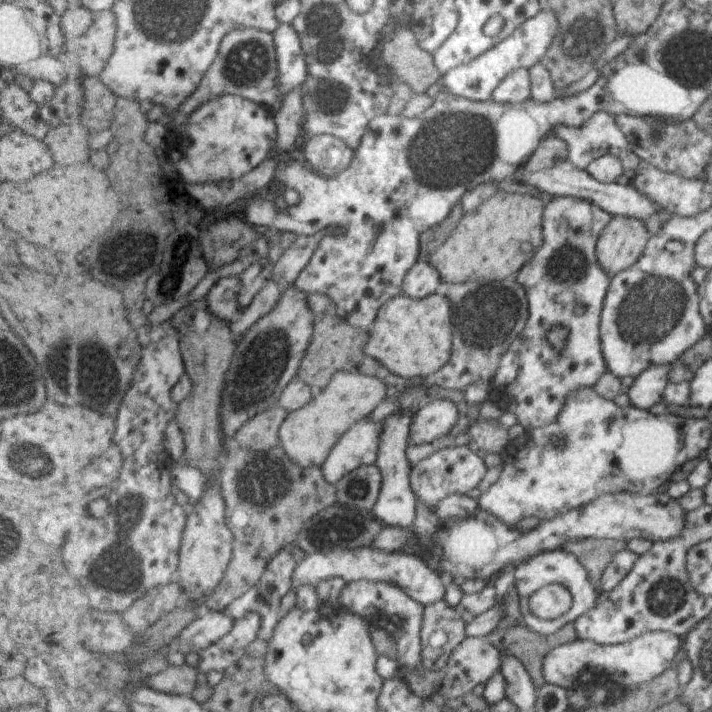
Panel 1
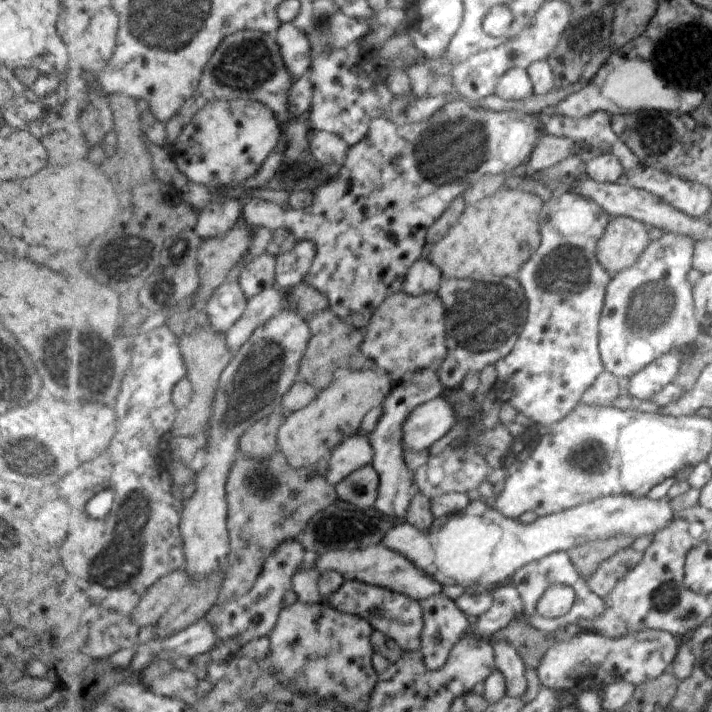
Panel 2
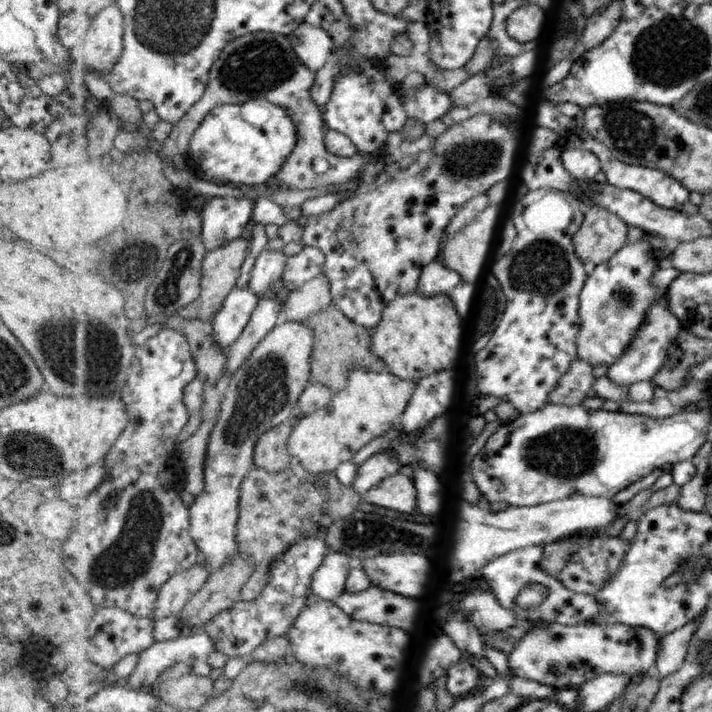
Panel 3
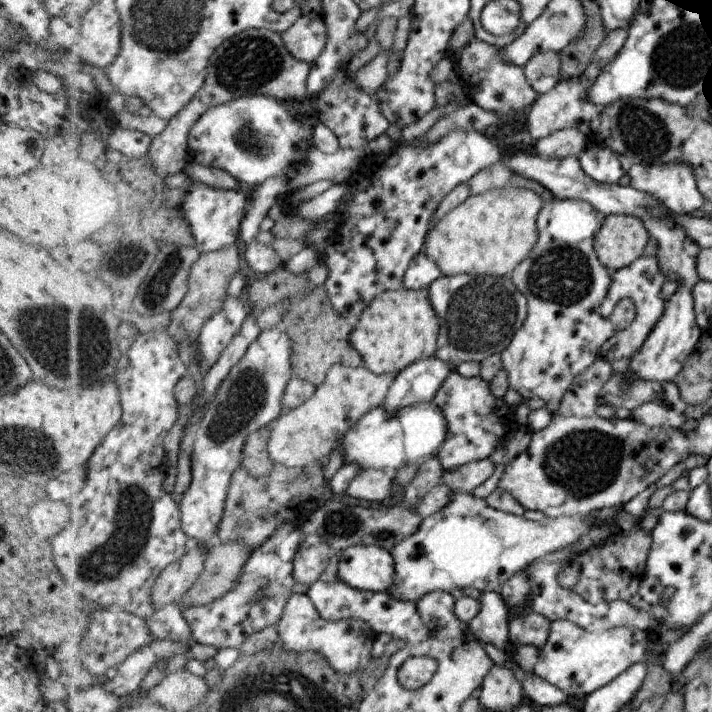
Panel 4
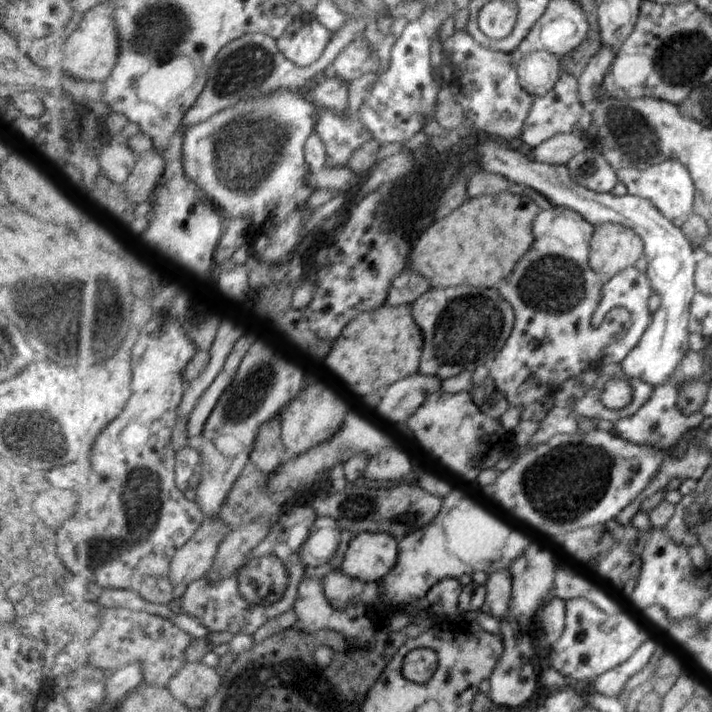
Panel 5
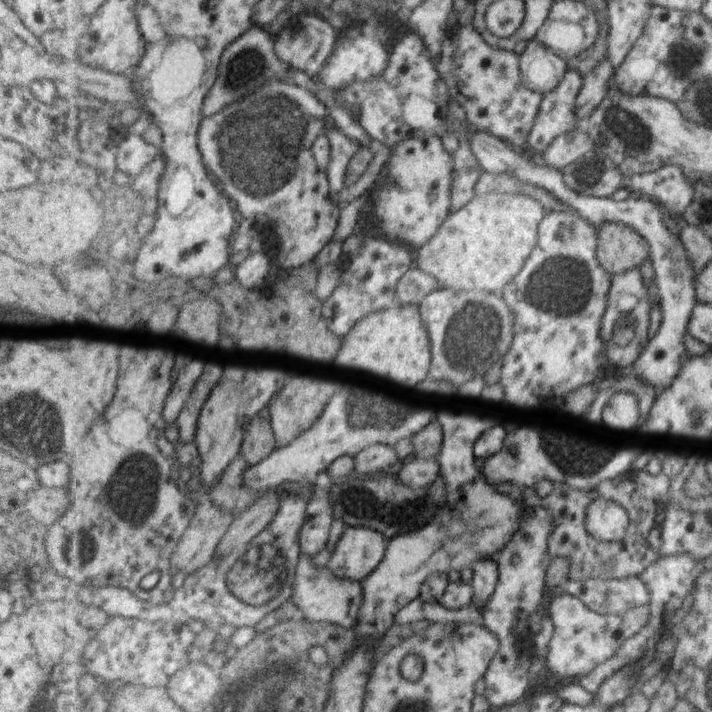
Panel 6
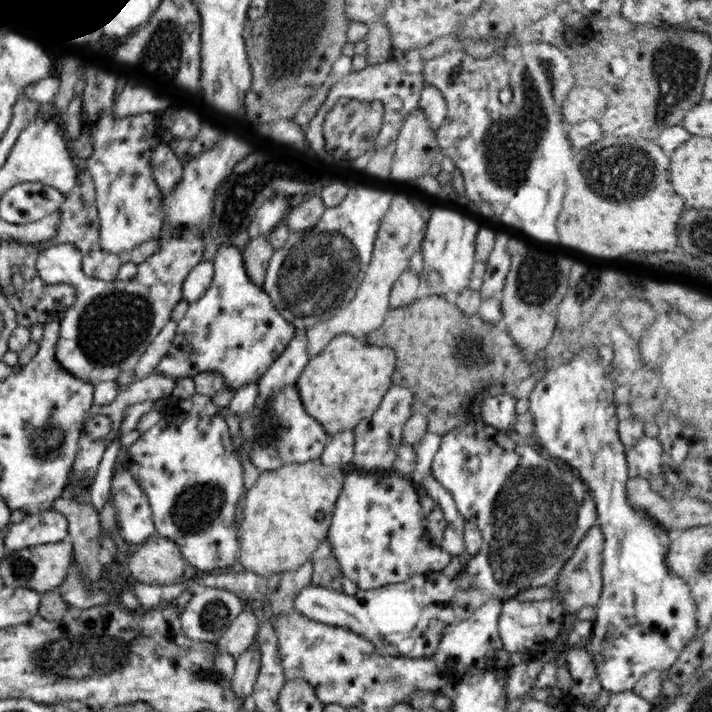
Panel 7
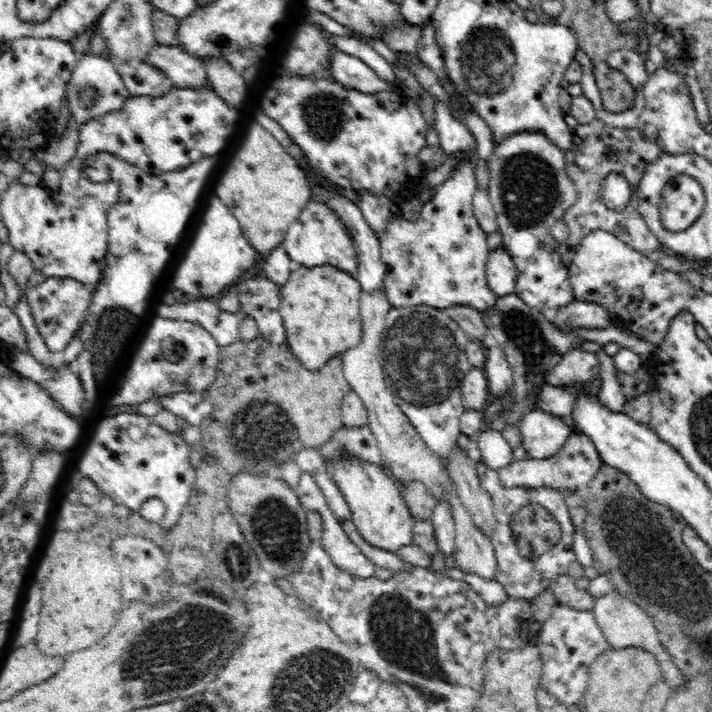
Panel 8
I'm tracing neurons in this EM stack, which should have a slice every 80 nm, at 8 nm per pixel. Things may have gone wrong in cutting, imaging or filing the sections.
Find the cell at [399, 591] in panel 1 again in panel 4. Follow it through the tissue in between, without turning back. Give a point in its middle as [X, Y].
[336, 601]

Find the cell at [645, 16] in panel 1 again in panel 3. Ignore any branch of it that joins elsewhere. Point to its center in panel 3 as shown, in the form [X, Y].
[602, 26]

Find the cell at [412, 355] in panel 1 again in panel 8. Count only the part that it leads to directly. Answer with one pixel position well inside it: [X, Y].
[321, 308]

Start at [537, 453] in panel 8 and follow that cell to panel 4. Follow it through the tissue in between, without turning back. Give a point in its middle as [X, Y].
[369, 568]

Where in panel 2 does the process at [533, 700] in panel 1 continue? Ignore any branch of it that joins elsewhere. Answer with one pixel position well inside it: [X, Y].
[509, 661]

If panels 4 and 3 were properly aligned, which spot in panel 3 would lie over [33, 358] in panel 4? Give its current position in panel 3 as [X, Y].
[39, 359]

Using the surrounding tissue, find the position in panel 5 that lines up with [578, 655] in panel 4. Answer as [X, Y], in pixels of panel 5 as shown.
[592, 637]

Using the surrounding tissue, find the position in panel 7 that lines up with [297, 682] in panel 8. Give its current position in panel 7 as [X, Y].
[627, 188]

